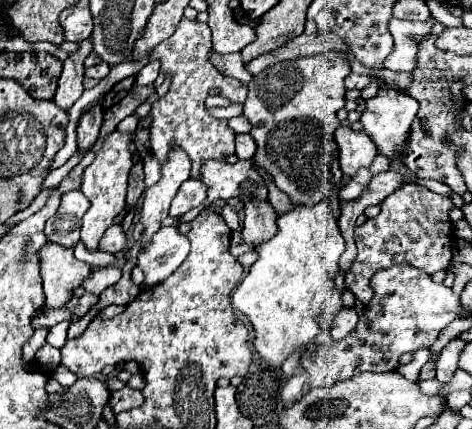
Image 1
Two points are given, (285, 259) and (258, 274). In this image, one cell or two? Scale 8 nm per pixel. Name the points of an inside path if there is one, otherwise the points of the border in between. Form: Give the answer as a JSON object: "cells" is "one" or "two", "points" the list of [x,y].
{"cells":"one","points":[[271,261]]}

